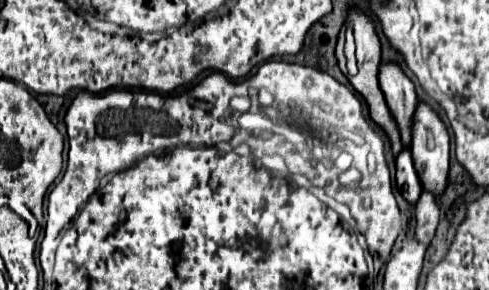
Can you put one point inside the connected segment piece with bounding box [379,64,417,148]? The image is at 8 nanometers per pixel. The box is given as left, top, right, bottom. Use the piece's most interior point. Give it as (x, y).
(399, 91)

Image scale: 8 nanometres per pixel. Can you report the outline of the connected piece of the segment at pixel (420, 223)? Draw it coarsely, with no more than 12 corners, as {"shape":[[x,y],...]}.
{"shape":[[421,194],[415,206],[417,242],[429,246],[439,224],[433,194]]}

